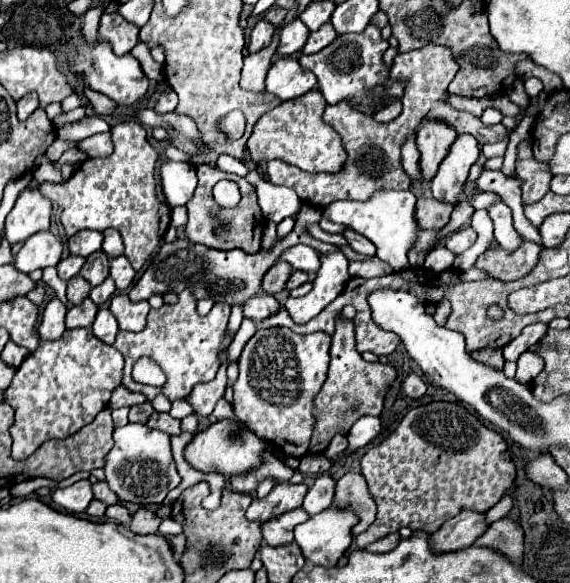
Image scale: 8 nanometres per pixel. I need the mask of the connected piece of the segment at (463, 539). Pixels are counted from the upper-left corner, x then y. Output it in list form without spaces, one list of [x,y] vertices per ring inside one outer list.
[[[460,512],[442,524],[434,534],[430,534],[428,542],[436,554],[456,552],[474,544],[478,536],[484,534],[488,526],[484,524],[484,514],[478,512]]]

